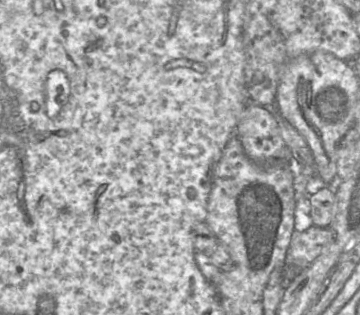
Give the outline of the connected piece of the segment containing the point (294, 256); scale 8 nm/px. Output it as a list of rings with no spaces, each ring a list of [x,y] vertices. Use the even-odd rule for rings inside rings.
[[[311,226],[304,231],[295,230],[287,250],[286,264],[305,268],[321,254],[330,239],[329,226],[326,228]]]

